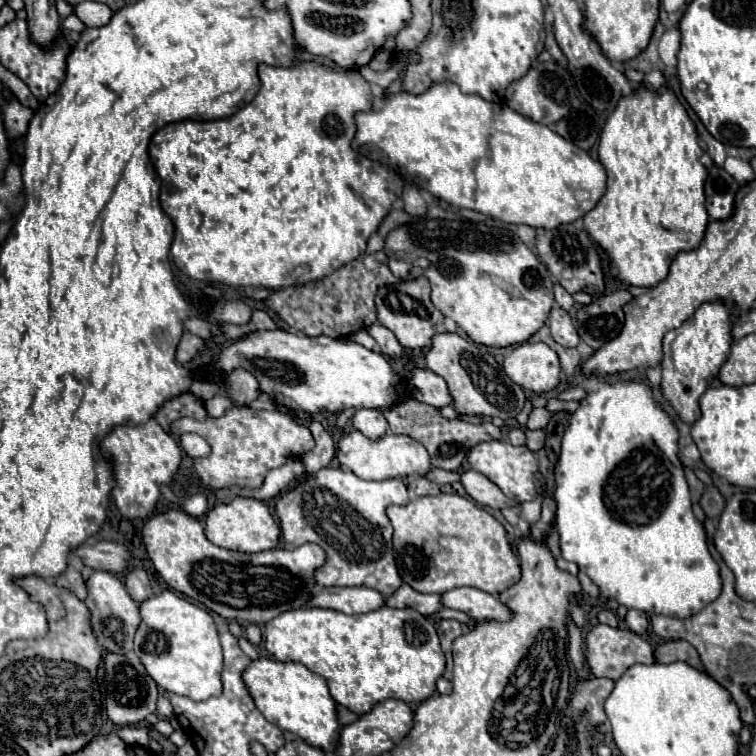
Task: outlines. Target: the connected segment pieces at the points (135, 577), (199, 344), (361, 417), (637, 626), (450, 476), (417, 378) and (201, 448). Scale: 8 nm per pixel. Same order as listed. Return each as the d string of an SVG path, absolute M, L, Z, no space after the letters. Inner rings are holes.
M131 569L131 571L127 571L127 575L125 575L125 587L127 587L129 595L137 603L143 603L143 601L147 601L153 595L149 577L147 577L147 573L143 569Z
M185 331L183 333L183 339L181 339L179 347L177 347L177 361L179 363L187 363L193 357L197 357L203 349L205 349L205 341L201 337Z
M359 409L353 419L351 419L353 427L363 433L369 439L379 439L387 433L387 419L383 417L383 413L379 411L367 411L367 409Z
M629 609L629 611L627 611L625 623L627 623L627 627L629 627L633 633L637 633L637 635L643 635L643 633L647 631L647 627L649 627L647 615L645 615L643 611L635 611L635 609Z
M433 469L427 475L427 479L435 481L435 483L455 483L455 481L459 481L459 477L461 475L457 471L443 471L443 469Z
M415 369L411 373L409 387L411 387L411 397L417 401L423 401L437 409L453 405L453 397L449 393L445 379L429 369Z
M185 435L179 439L183 451L189 455L189 457L203 457L209 453L209 447L207 447L207 441L199 435Z

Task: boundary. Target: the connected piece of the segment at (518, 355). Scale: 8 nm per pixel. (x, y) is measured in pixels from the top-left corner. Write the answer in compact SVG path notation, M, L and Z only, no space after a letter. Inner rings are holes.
M521 343L503 359L507 377L533 393L547 393L559 385L561 365L557 353L545 343Z

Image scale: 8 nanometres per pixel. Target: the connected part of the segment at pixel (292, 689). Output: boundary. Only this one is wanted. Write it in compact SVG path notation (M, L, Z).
M261 657L251 661L249 669L243 673L243 681L251 691L257 709L269 723L277 725L281 731L291 731L311 747L335 751L341 731L337 721L337 703L321 675L309 671L301 663L281 663Z

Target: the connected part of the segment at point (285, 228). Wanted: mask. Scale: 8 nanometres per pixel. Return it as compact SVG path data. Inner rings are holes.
M299 61L293 67L259 67L259 79L261 89L255 95L255 99L239 109L235 115L227 119L217 121L177 121L161 127L149 141L149 157L151 163L161 177L161 207L169 215L169 219L175 225L175 239L171 245L171 255L175 265L191 279L205 281L205 283L223 283L227 287L291 287L291 285L303 285L309 281L317 281L339 267L347 265L349 261L357 259L365 247L371 233L377 231L383 217L393 209L397 199L401 197L403 185L399 177L383 167L381 163L375 163L371 159L359 159L355 151L351 151L351 139L355 137L355 111L369 111L371 109L371 87L361 77L359 71L347 71L347 69L333 69L325 63L317 61Z

